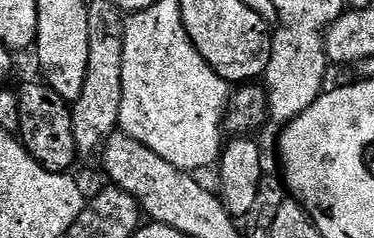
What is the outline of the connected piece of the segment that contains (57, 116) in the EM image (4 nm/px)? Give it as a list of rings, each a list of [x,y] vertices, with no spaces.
[[[27,82],[18,87],[19,107],[21,108],[21,124],[18,137],[33,157],[49,172],[54,174],[68,173],[71,165],[77,162],[79,149],[75,143],[71,106],[64,98],[57,96],[53,88],[39,82]]]

